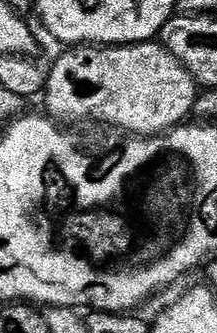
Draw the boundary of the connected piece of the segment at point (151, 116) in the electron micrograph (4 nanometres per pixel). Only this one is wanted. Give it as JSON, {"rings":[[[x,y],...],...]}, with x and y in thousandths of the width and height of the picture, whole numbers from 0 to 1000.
{"rings":[[[742,126],[378,135],[300,153],[244,180],[249,195],[217,210],[212,261],[194,282],[207,336],[258,363],[318,363],[341,375],[410,363],[631,411],[742,405],[788,381],[853,372],[894,345],[894,318],[922,282],[912,246],[876,228],[866,207],[848,207],[848,195],[829,195],[829,183],[811,183],[811,171],[793,171],[793,159],[774,159]]]}

